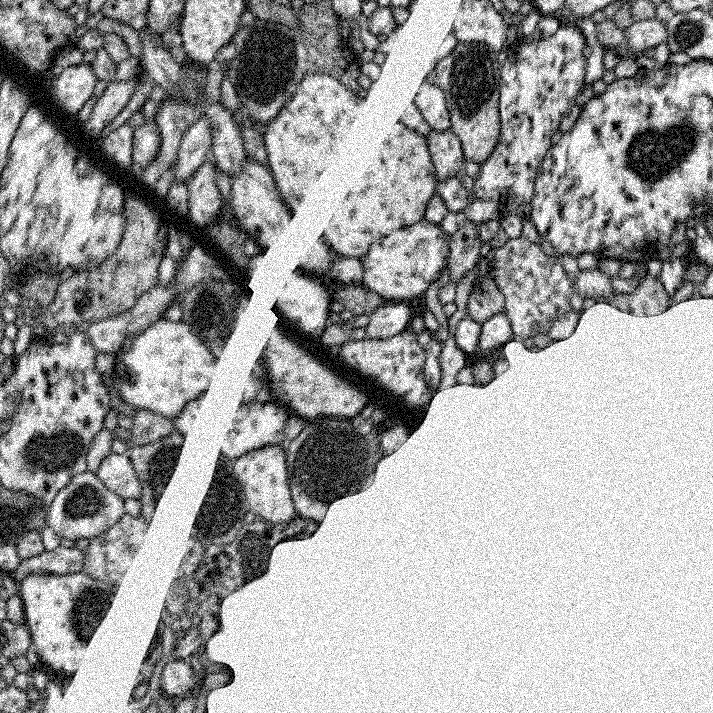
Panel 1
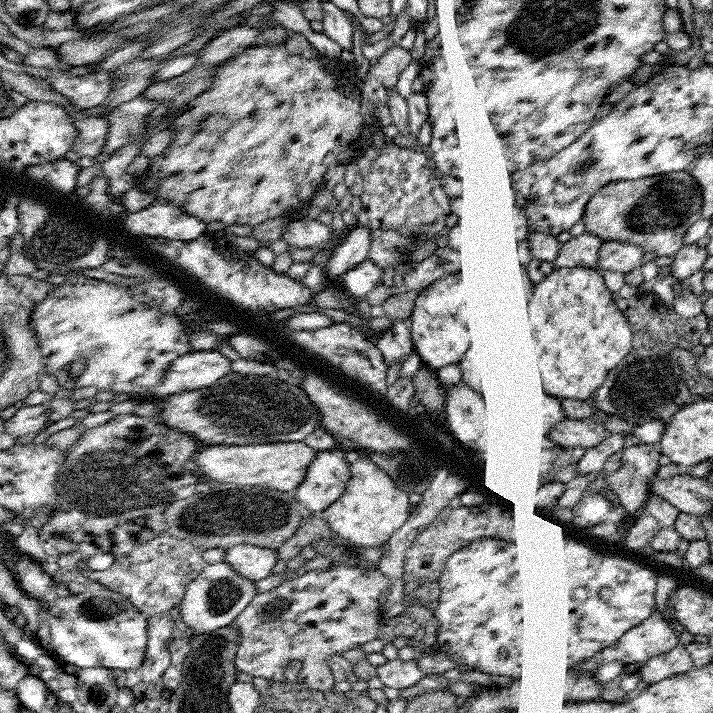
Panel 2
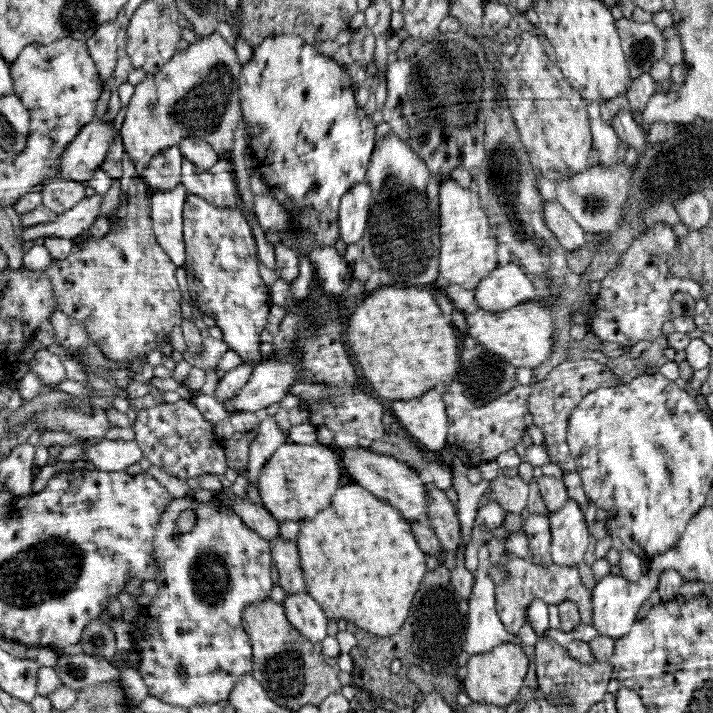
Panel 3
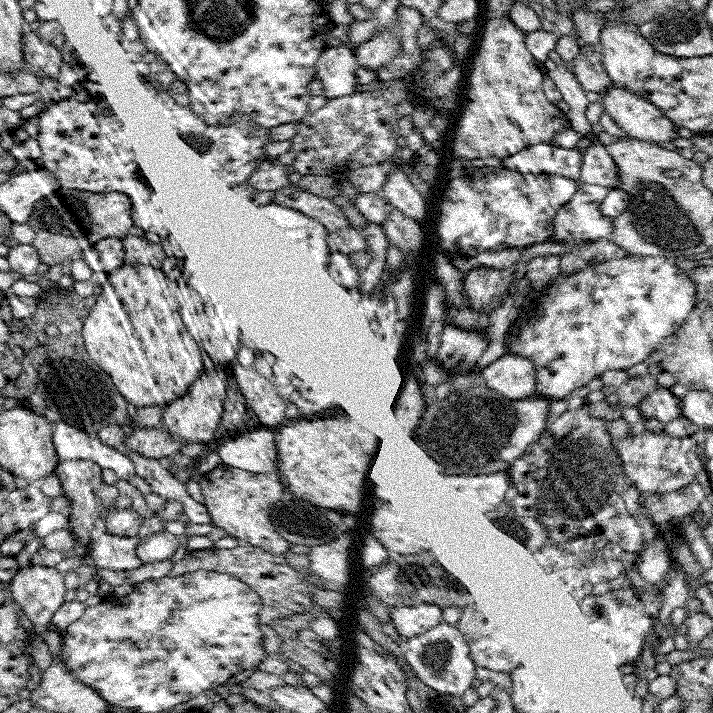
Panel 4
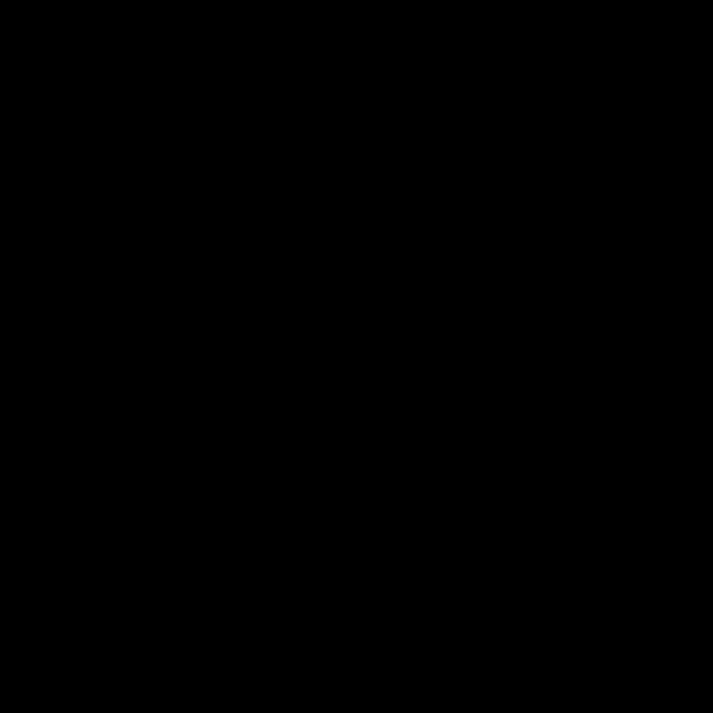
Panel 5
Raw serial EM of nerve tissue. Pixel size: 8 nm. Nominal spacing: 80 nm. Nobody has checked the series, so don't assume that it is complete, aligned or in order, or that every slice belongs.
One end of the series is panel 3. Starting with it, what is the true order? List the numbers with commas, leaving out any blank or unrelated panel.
3, 4, 2, 1

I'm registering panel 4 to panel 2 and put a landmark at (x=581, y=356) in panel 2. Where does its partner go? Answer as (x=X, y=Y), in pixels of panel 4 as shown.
(x=133, y=361)

